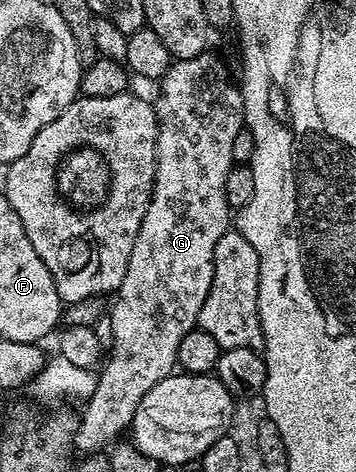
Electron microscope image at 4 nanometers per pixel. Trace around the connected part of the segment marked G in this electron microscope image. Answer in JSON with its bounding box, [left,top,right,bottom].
[74,51,244,455]

